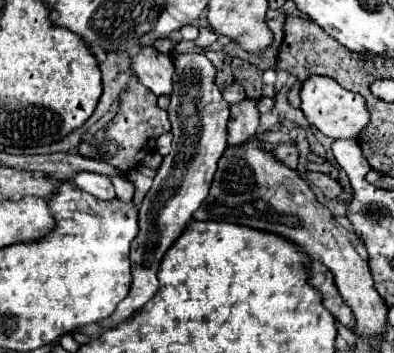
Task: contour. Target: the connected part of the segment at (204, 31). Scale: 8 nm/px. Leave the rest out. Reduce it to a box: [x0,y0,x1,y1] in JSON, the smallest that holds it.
[196,26,218,50]

